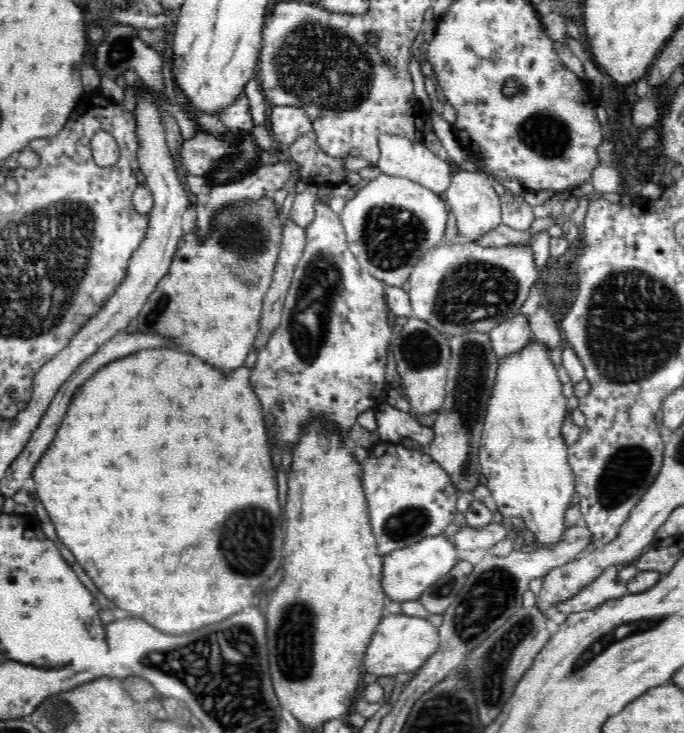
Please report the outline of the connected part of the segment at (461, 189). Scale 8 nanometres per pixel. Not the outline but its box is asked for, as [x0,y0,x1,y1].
[444,170,501,240]

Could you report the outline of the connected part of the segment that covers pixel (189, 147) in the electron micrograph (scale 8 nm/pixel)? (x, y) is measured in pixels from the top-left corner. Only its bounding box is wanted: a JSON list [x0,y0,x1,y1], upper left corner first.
[179,132,234,176]

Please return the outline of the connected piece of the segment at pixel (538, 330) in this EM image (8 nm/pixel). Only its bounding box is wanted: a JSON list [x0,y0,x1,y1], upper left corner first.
[527,305,565,370]

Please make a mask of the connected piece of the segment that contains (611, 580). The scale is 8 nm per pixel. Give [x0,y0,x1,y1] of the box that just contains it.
[556,568,628,615]

